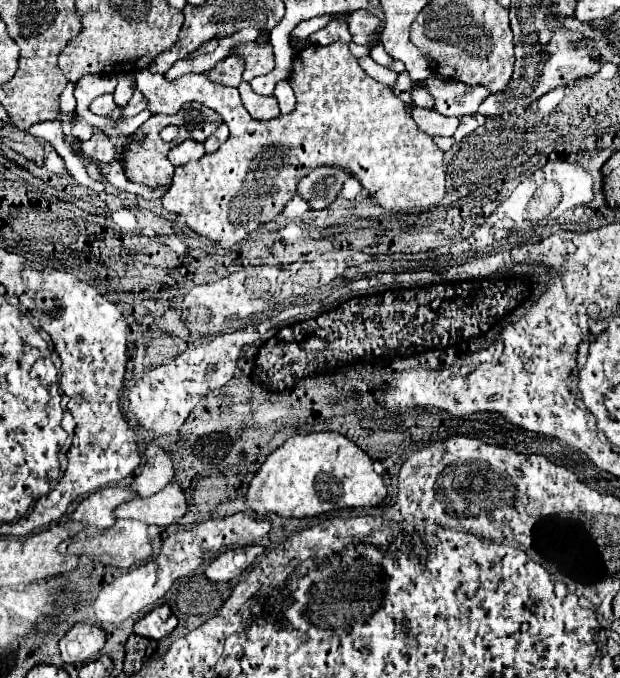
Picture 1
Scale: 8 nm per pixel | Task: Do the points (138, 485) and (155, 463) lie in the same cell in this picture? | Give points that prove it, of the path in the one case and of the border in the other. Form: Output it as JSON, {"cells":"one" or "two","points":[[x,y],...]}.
{"cells":"one","points":[[152,475]]}

